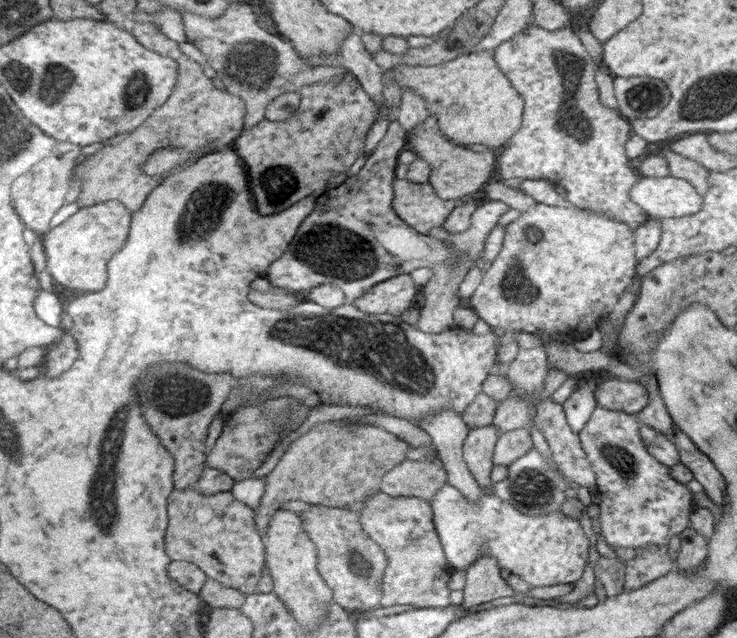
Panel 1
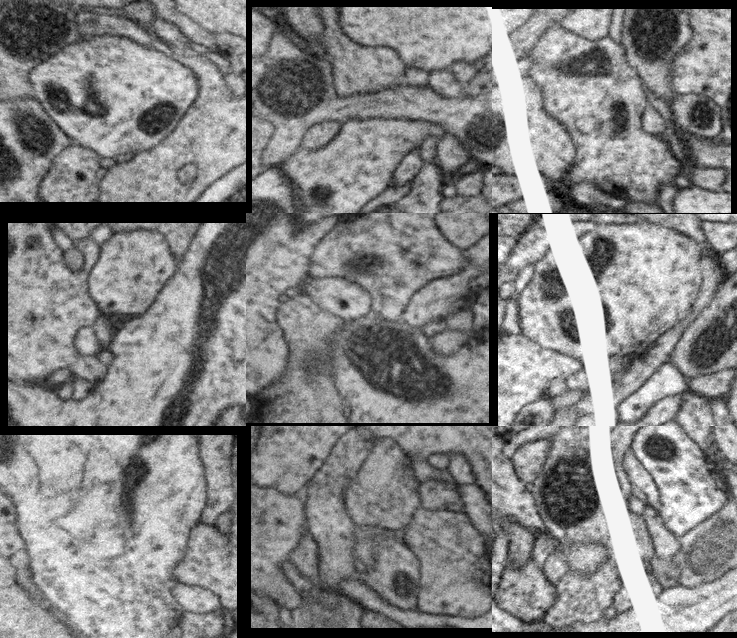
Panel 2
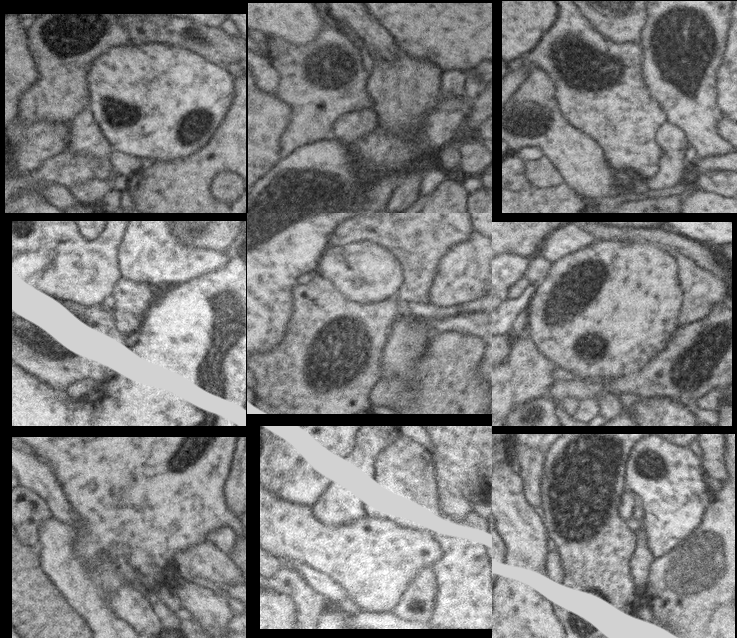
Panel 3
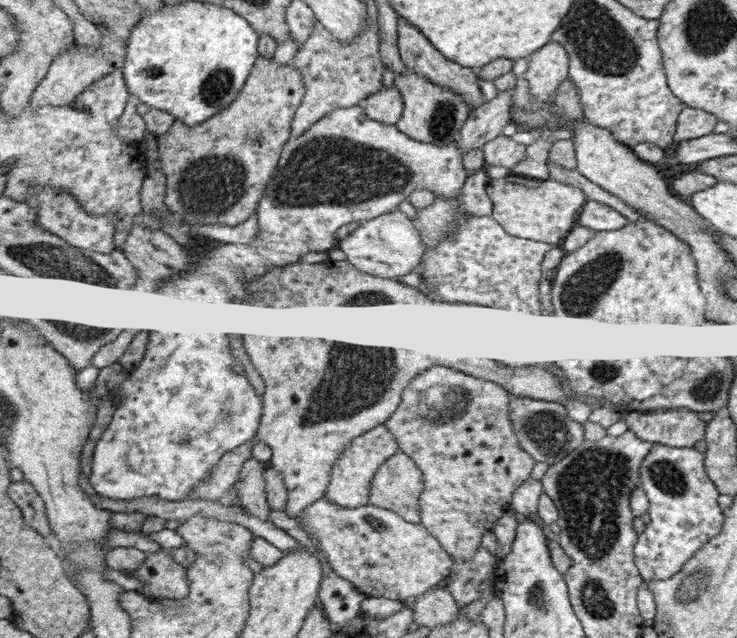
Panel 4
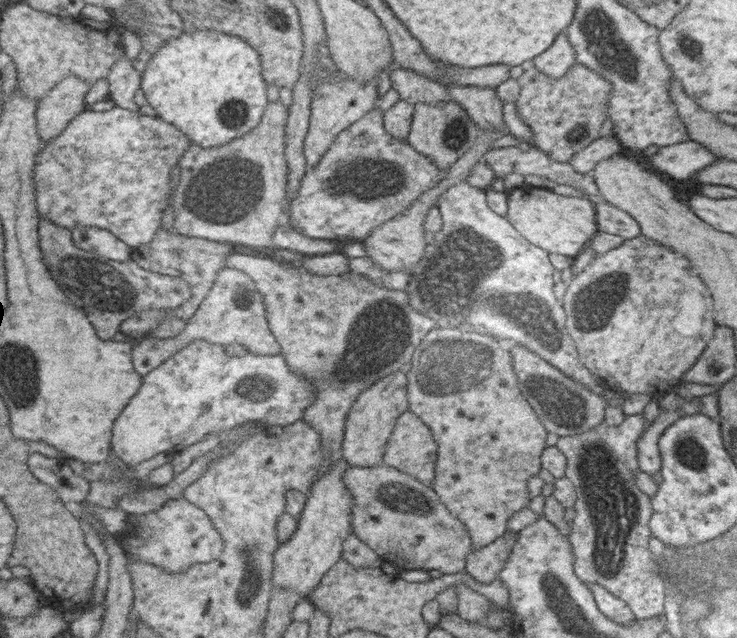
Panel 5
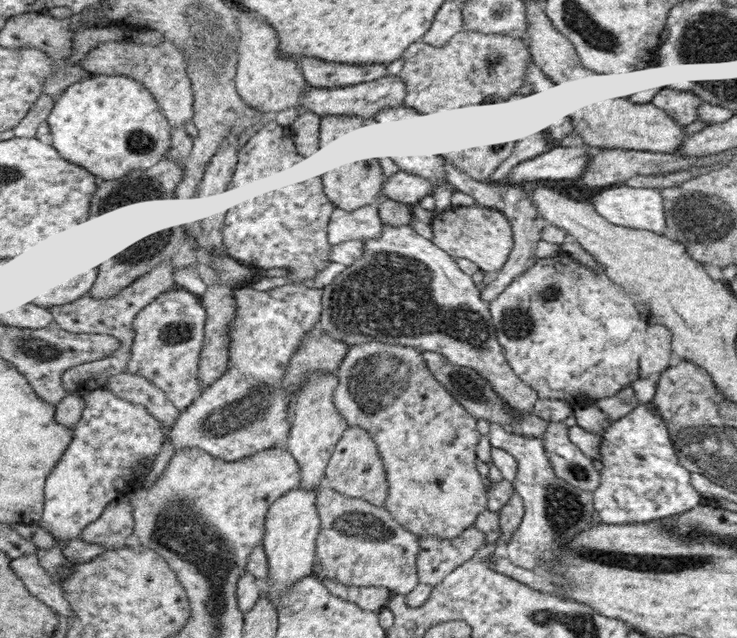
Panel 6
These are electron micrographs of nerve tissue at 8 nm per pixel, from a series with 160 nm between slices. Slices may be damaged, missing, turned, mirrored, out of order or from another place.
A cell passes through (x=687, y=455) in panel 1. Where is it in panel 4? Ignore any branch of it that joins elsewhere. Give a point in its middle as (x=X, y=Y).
(x=721, y=465)

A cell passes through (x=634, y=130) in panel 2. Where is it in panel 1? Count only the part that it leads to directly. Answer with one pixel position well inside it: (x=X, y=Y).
(x=566, y=137)

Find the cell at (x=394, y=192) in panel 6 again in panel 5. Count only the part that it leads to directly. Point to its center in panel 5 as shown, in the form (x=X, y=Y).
(x=503, y=161)

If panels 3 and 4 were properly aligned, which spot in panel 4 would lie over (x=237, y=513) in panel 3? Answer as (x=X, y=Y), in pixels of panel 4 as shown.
(x=247, y=484)

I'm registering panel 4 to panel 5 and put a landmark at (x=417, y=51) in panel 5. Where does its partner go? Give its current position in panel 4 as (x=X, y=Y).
(x=406, y=49)

